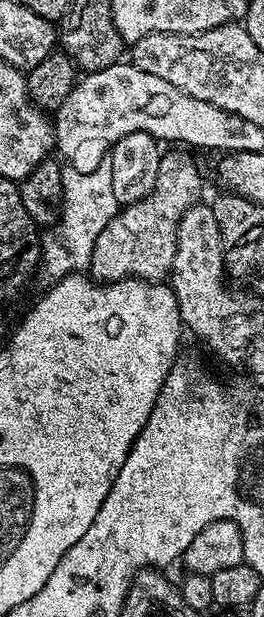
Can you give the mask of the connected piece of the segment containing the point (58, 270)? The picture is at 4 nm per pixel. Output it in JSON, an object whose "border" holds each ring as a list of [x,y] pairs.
{"border":[[[106,160],[94,172],[78,172],[70,165],[65,165],[63,172],[64,207],[60,220],[55,226],[45,229],[40,239],[42,270],[52,280],[84,272],[91,267],[94,244],[118,209],[114,200],[111,161]]]}

